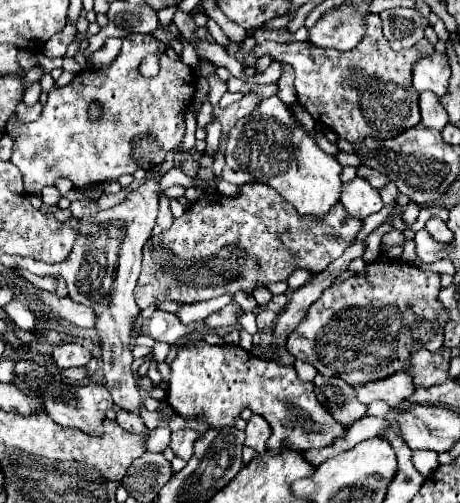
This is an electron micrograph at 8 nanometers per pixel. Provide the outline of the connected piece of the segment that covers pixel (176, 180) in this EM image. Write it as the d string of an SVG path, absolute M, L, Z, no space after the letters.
M173 167L173 169L171 169L171 171L167 171L167 173L161 177L161 181L159 181L159 187L161 187L161 189L171 187L171 185L191 187L191 185L197 185L197 183L195 183L195 179L191 179L191 177L187 177L187 175L183 175L183 171L181 171L181 169Z

